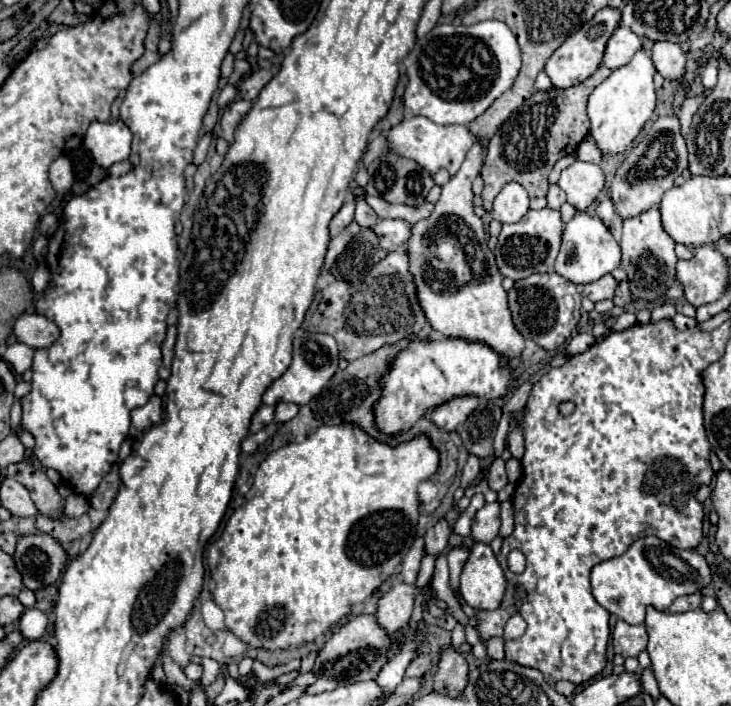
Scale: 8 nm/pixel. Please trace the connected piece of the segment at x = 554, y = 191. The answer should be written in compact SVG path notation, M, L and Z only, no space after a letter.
M554 183L554 185L550 185L546 199L548 199L548 205L550 205L552 209L560 209L560 205L566 201L566 195L564 195L564 191Z

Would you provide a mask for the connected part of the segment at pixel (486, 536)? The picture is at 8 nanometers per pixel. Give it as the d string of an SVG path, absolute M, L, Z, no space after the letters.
M486 503L476 511L472 521L472 537L480 543L490 545L500 531L500 503Z

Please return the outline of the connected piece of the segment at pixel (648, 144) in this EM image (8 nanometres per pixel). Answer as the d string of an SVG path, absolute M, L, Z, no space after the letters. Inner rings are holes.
M676 115L658 117L644 139L628 153L620 169L616 171L614 181L610 183L610 199L620 217L628 219L632 215L640 215L648 211L652 205L658 205L662 195L672 189L674 179L682 175L688 167L688 149L686 139L680 133L680 119Z

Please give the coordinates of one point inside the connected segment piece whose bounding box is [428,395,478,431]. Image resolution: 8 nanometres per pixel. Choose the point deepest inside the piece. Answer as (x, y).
(448, 416)

